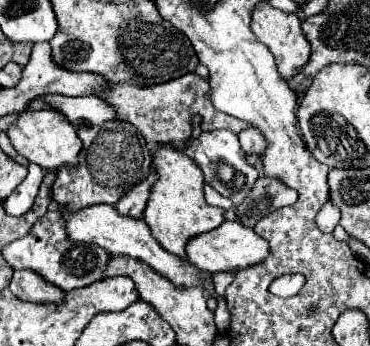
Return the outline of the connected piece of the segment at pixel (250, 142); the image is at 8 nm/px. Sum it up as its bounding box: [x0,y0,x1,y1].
[238,129,266,153]

